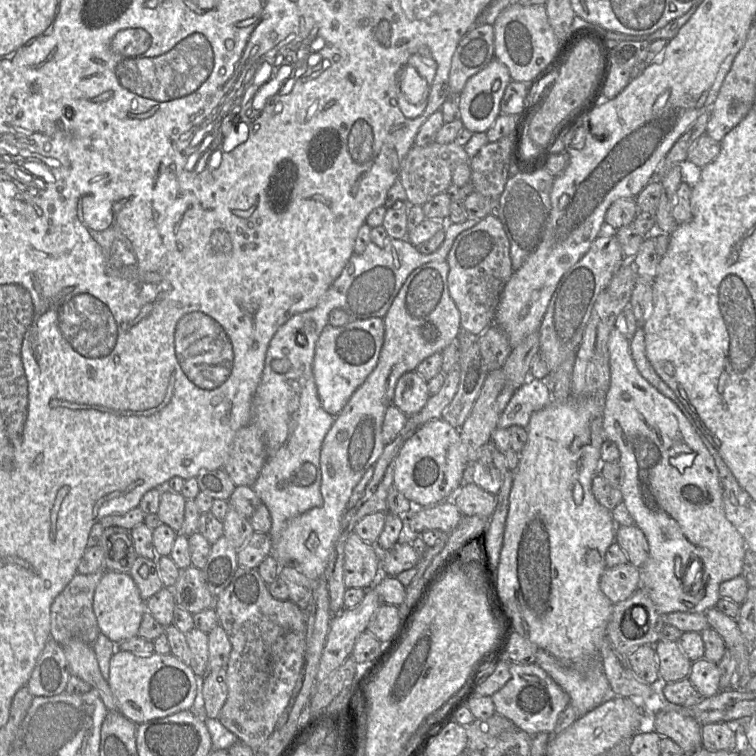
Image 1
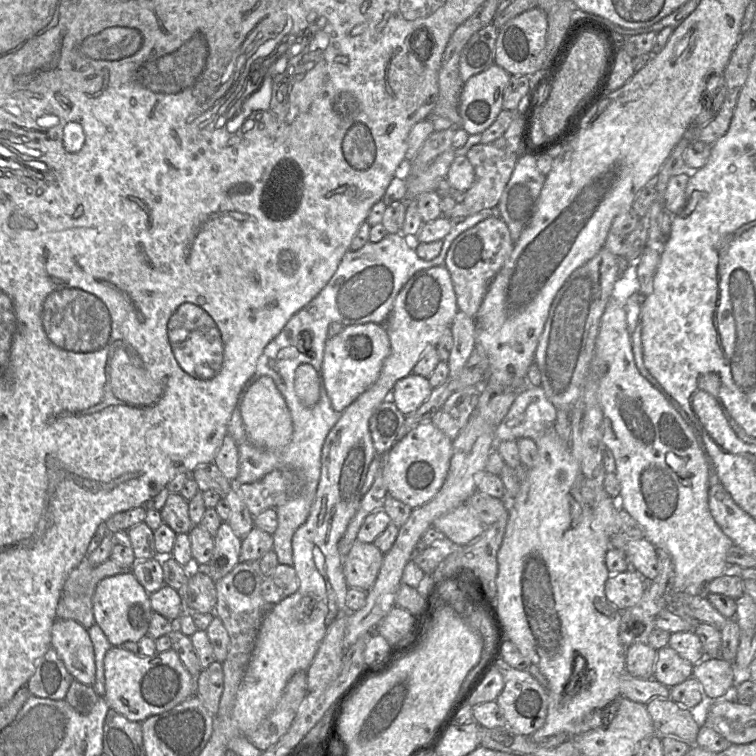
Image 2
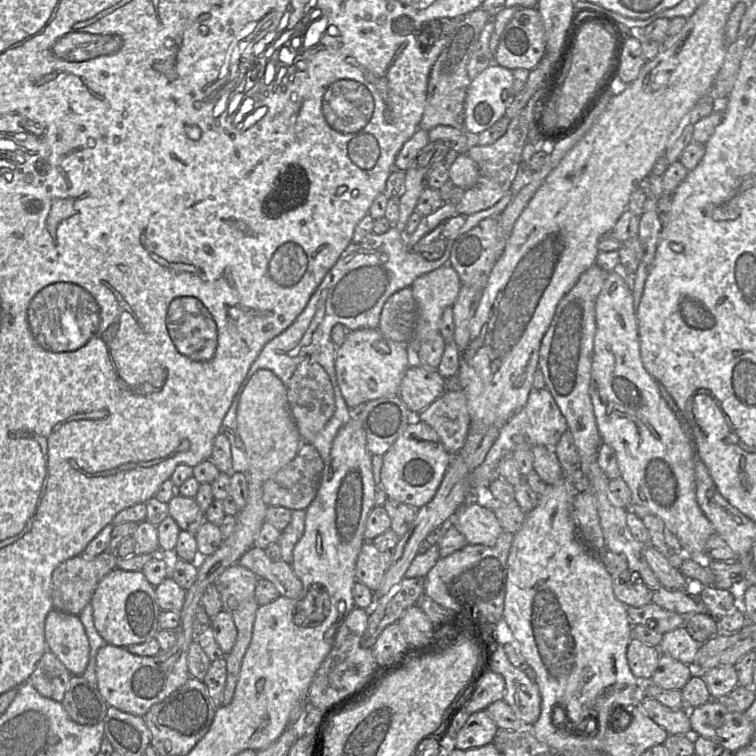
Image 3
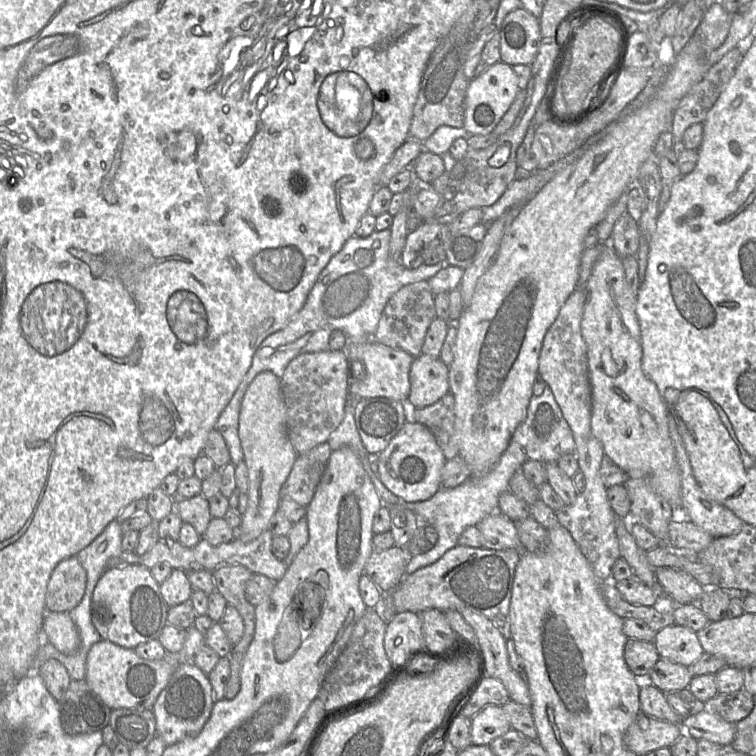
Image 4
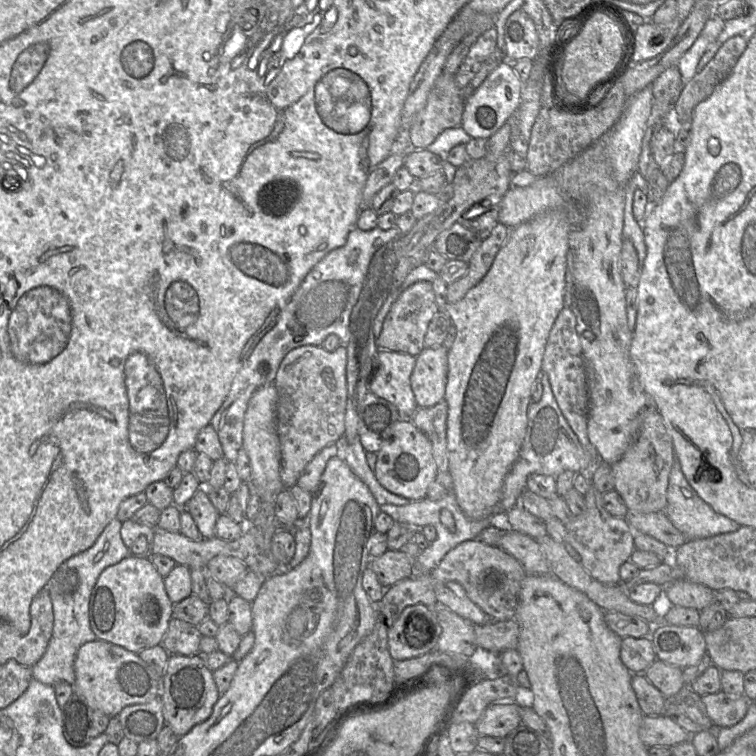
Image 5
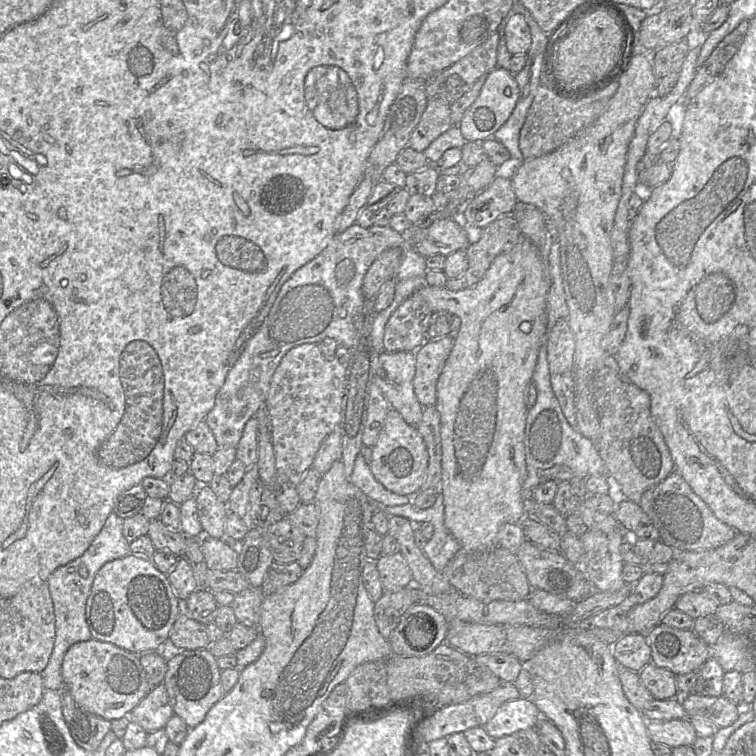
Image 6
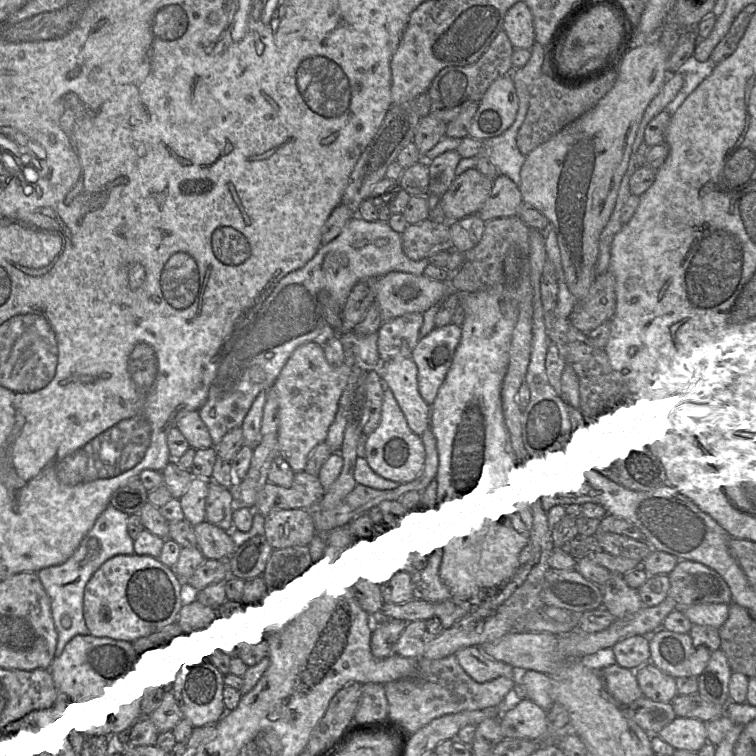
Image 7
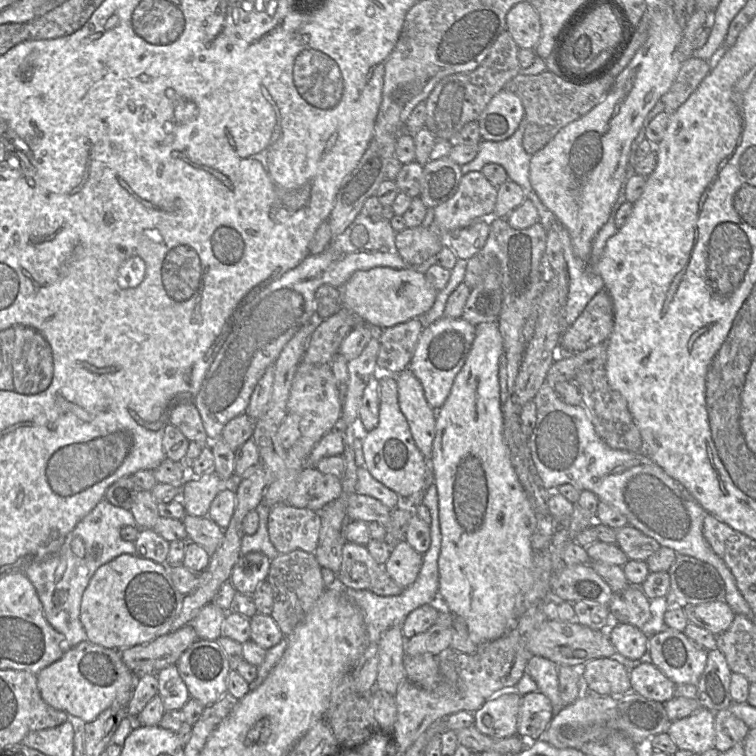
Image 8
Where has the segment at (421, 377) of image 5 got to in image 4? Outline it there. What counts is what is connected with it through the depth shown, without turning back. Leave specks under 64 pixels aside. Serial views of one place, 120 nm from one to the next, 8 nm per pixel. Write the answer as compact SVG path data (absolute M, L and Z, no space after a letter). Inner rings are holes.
M420 354L411 364L409 380L407 402L424 408L449 392L449 367L439 357Z

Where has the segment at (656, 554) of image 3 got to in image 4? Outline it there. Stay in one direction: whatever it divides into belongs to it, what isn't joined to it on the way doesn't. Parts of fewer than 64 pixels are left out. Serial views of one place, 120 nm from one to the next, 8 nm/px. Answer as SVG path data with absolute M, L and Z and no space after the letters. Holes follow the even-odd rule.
M655 568L655 575L663 592L677 605L696 604L705 588L681 569Z

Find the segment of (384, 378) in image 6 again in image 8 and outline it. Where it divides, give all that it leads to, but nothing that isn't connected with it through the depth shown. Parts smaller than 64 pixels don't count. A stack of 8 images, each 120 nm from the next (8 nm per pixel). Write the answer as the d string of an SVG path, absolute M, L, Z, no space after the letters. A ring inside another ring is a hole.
M408 368L396 375L396 383L400 411L408 423L416 447L425 460L429 460L435 437L436 412L428 405L420 381Z

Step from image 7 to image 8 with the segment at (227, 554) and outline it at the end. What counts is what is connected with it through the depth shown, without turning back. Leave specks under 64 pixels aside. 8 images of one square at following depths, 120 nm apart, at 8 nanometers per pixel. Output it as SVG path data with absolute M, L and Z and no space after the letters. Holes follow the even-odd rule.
M186 514L182 522L188 534L187 541L200 545L209 556L220 546L224 530L207 515L191 516Z

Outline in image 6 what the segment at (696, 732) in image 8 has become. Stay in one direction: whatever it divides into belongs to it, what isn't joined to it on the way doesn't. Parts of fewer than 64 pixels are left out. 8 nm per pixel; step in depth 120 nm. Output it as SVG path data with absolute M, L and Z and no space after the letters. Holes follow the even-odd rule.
M688 718L669 721L647 721L647 730L651 742L658 742L676 748L693 746L698 737Z

